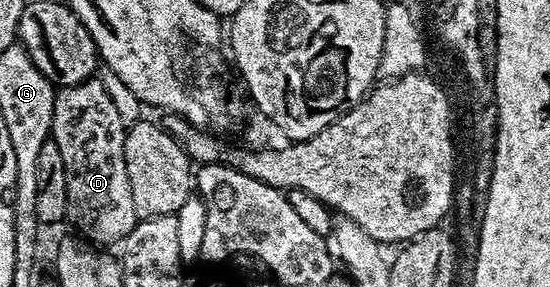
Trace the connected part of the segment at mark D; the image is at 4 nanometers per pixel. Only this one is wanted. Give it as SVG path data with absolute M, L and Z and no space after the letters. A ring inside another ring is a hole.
M90 78L75 87L60 87L56 91L50 139L55 141L57 150L61 150L61 162L65 162L66 223L72 224L78 235L96 246L118 245L137 223L133 190L129 190L129 174L125 170L126 137L127 129L121 124L113 98L103 89L102 79Z

